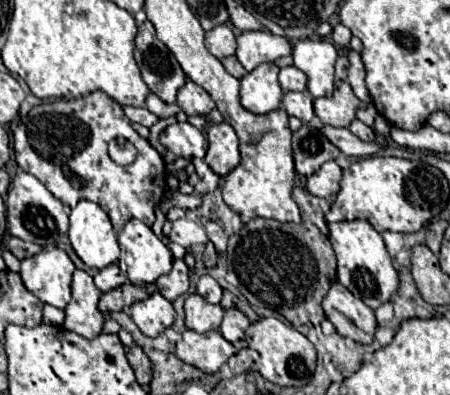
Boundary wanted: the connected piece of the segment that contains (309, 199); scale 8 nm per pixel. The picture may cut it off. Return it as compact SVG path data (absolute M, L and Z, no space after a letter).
M301 186L293 188L293 198L301 210L301 222L299 224L293 224L293 222L281 224L277 220L263 220L263 218L249 220L241 228L241 232L229 236L227 266L229 266L229 270L233 270L237 274L243 288L249 290L249 294L245 294L245 298L249 300L249 304L253 308L257 308L257 306L271 308L271 310L279 312L281 316L285 316L293 326L319 324L325 318L321 300L325 298L329 286L337 280L335 254L333 254L331 242L327 236L327 222L325 222L325 214L330 210L331 205L327 200L309 194Z

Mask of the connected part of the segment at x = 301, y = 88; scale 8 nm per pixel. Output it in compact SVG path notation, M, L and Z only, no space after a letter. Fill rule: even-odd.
M285 66L281 68L279 72L279 84L283 88L283 92L289 92L289 90L297 90L297 92L305 92L305 84L307 84L307 76L297 70L295 66Z

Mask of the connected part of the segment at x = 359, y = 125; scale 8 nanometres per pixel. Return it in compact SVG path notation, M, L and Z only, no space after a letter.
M353 120L351 126L349 126L349 130L351 130L359 140L365 140L365 142L373 142L373 140L375 140L375 132L373 132L373 128L365 126L361 120Z

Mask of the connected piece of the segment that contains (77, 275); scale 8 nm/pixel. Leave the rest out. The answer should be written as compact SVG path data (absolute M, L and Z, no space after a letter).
M75 270L71 294L73 296L65 308L63 326L71 332L77 332L83 338L95 338L105 324L105 314L97 308L101 290L95 286L93 278L87 272Z

